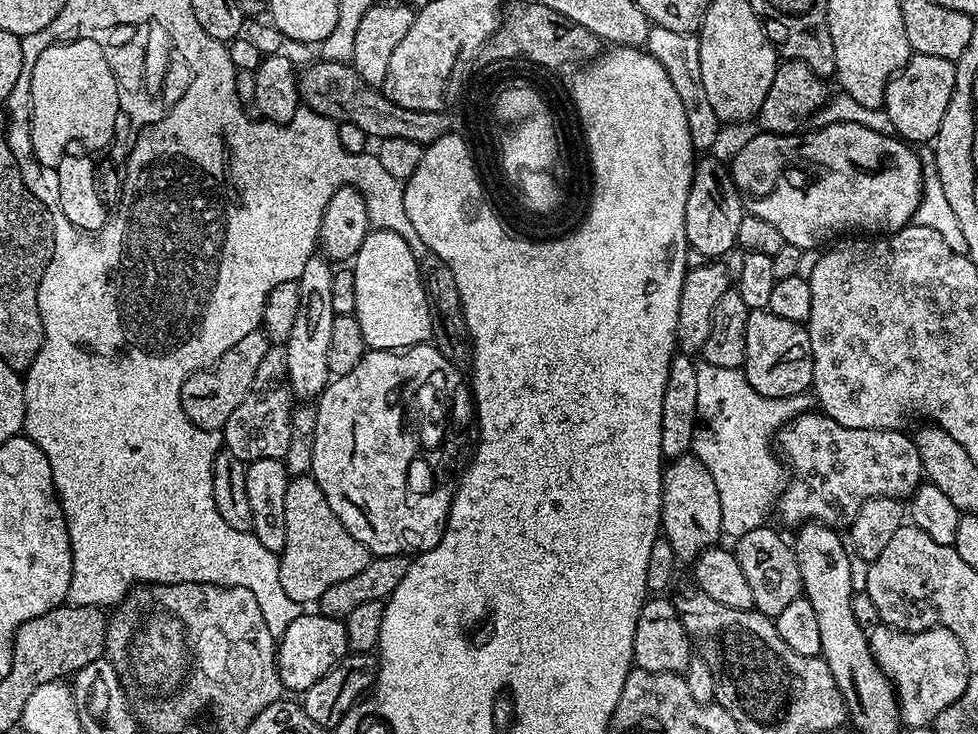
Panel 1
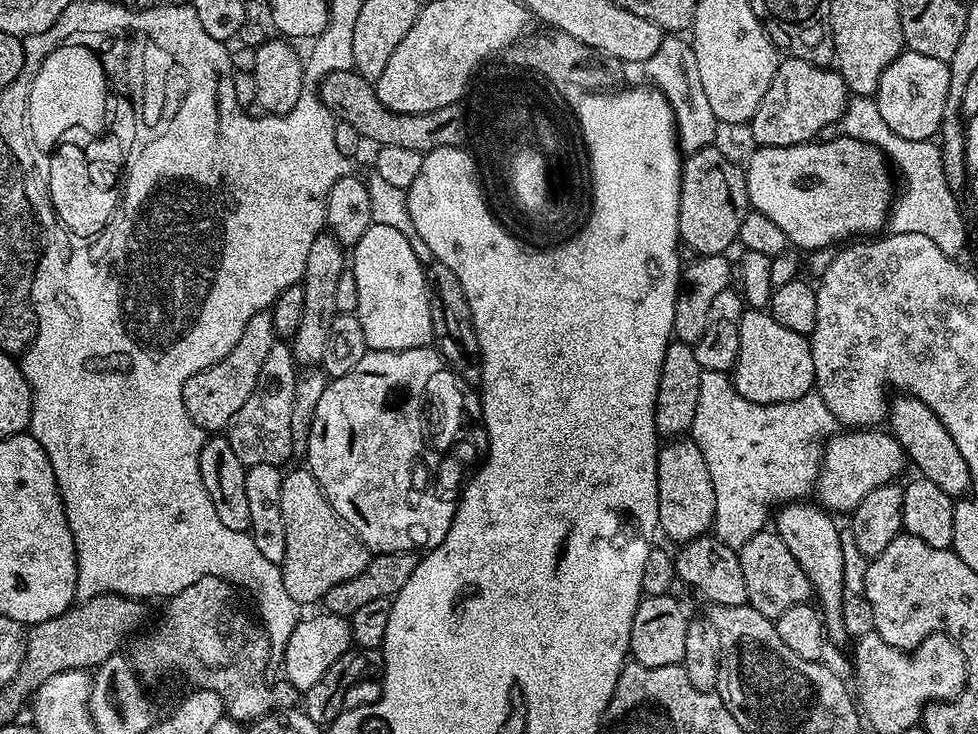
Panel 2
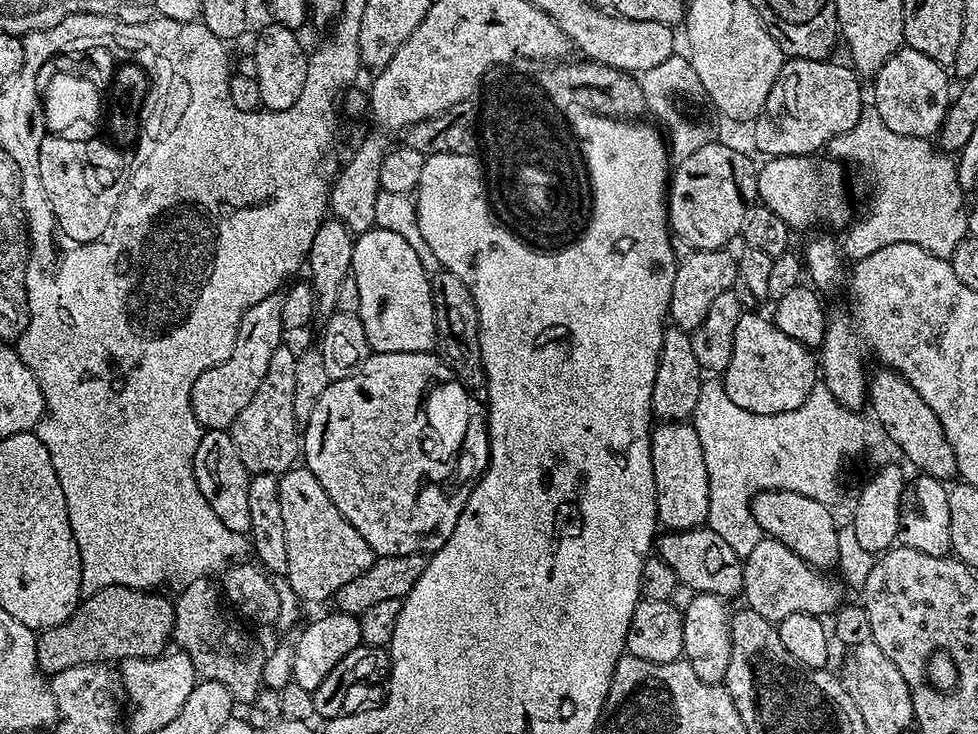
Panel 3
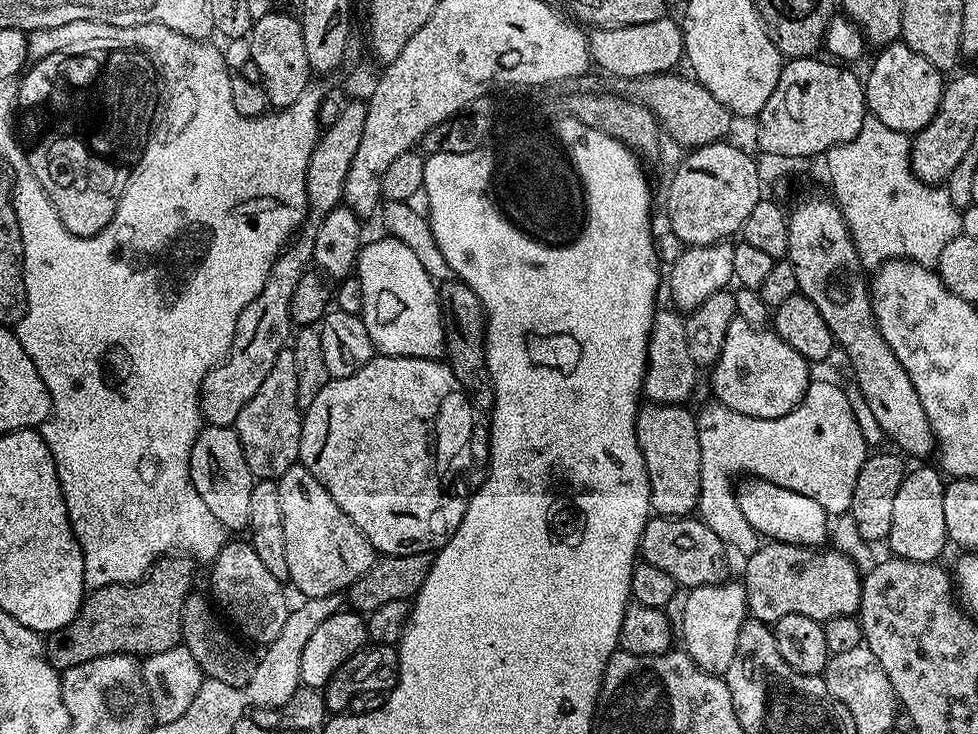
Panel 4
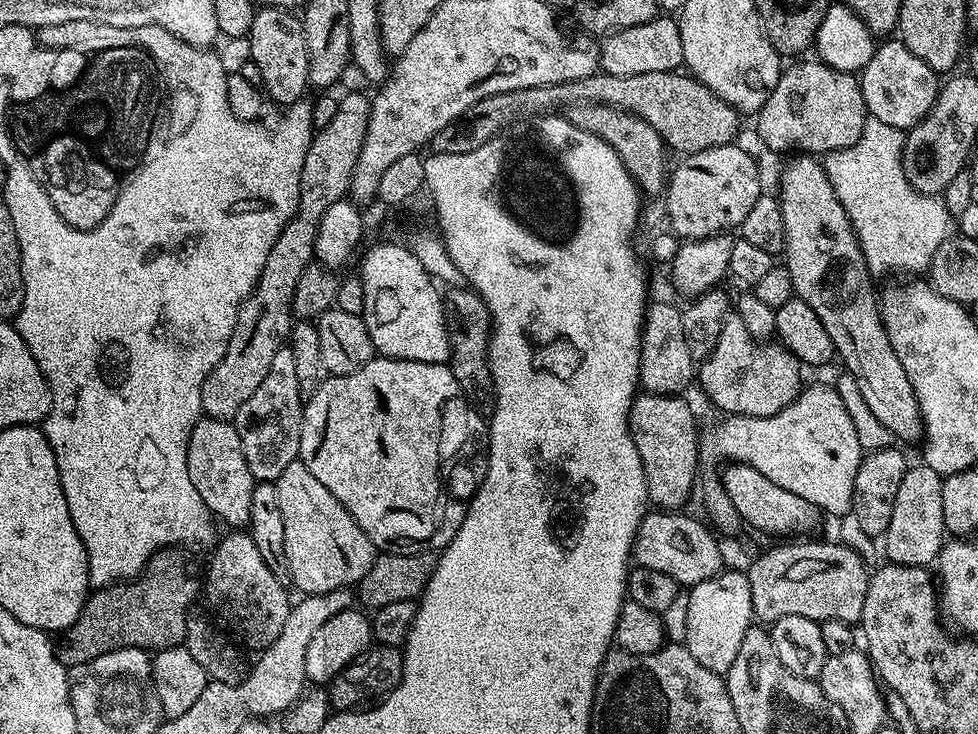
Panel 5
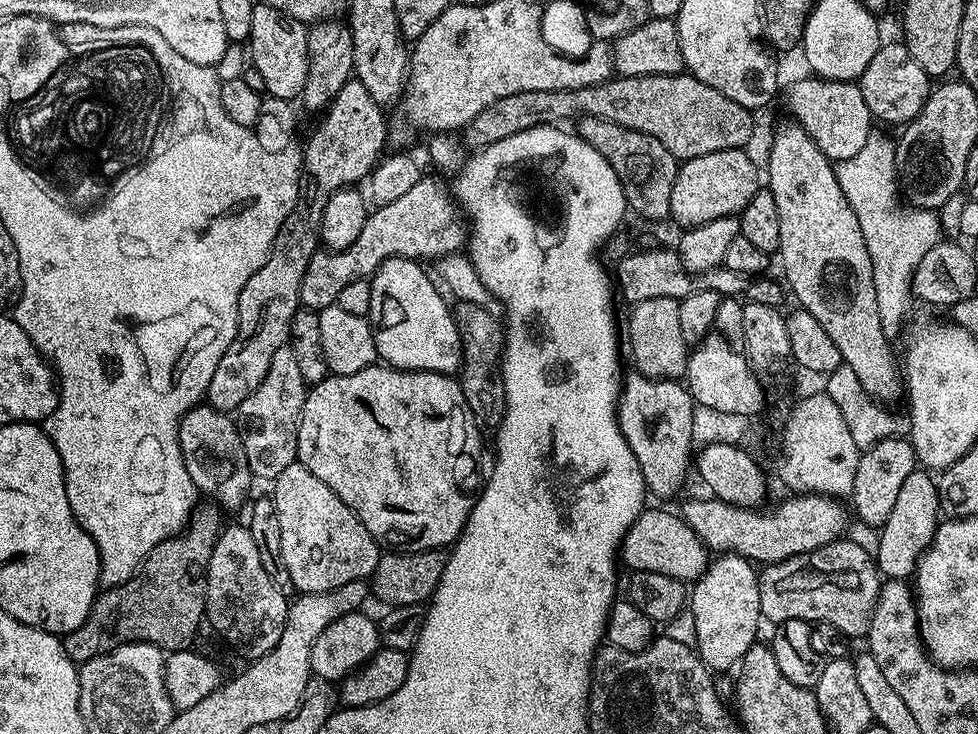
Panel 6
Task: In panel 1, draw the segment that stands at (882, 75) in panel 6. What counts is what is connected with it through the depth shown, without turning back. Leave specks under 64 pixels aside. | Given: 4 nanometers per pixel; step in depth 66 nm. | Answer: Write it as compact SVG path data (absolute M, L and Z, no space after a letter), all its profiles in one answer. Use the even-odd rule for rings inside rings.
M916 54L888 85L883 107L888 108L889 122L905 141L913 145L927 145L935 141L938 126L942 126L942 118L946 114L946 106L950 106L950 94L954 94L955 73L956 65L953 61L934 58L930 54Z

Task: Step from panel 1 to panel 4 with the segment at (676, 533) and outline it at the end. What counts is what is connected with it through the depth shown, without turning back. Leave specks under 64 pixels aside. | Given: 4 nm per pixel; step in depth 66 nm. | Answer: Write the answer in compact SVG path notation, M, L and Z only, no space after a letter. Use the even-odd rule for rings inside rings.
M644 406L637 417L637 436L644 454L652 491L652 510L660 518L688 518L700 503L702 450L698 446L696 416L684 408Z

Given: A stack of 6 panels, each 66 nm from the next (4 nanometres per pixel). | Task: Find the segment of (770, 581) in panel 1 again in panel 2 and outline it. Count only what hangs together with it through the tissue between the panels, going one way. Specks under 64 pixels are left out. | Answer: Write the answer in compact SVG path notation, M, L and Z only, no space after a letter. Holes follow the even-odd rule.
M765 530L754 534L750 542L741 546L738 555L742 578L746 578L748 604L768 620L776 621L783 612L790 610L790 606L805 603L813 595L812 583L806 578L802 566L775 531Z

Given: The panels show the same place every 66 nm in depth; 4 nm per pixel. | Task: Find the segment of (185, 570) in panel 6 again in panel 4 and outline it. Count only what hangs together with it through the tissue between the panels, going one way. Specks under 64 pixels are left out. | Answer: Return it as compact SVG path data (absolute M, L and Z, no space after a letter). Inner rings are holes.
M160 579L139 589L131 588L131 591L128 588L106 588L96 596L85 595L80 603L80 613L57 632L47 633L44 656L50 666L57 670L73 668L99 656L147 658L179 645L184 599L190 592L184 588L167 588L165 584Z

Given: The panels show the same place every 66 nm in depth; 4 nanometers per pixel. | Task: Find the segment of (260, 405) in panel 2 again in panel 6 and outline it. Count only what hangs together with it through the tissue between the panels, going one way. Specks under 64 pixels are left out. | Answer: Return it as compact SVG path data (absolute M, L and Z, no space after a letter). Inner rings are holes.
M291 346L280 348L274 353L270 370L266 370L266 378L258 382L258 390L254 390L254 394L250 394L250 398L246 398L234 413L242 438L242 450L246 450L246 462L257 481L275 482L286 466L297 463L298 426L307 396L308 388L294 358L294 350Z

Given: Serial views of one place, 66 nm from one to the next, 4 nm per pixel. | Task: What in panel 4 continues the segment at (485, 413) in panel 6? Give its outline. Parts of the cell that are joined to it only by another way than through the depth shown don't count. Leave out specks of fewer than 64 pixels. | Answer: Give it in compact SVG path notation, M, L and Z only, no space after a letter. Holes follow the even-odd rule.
M455 278L439 281L436 297L440 303L440 321L444 327L444 356L454 378L468 393L468 401L473 409L484 410L492 407L492 379L486 366L486 350L484 349L484 333L486 321L484 307L480 305L478 294L470 290L462 281Z

